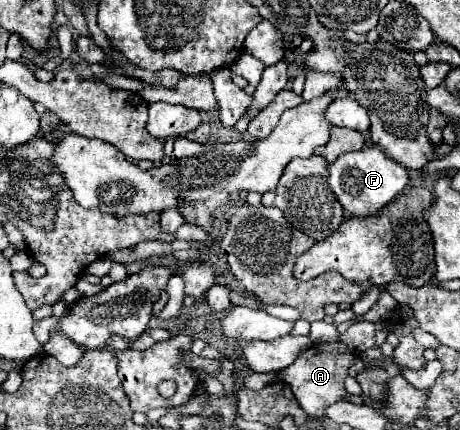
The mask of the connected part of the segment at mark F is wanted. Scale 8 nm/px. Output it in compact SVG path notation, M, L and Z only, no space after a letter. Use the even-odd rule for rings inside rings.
M377 146L343 154L337 162L329 164L329 186L337 194L343 210L353 216L369 216L379 212L407 186L407 182L409 172Z

